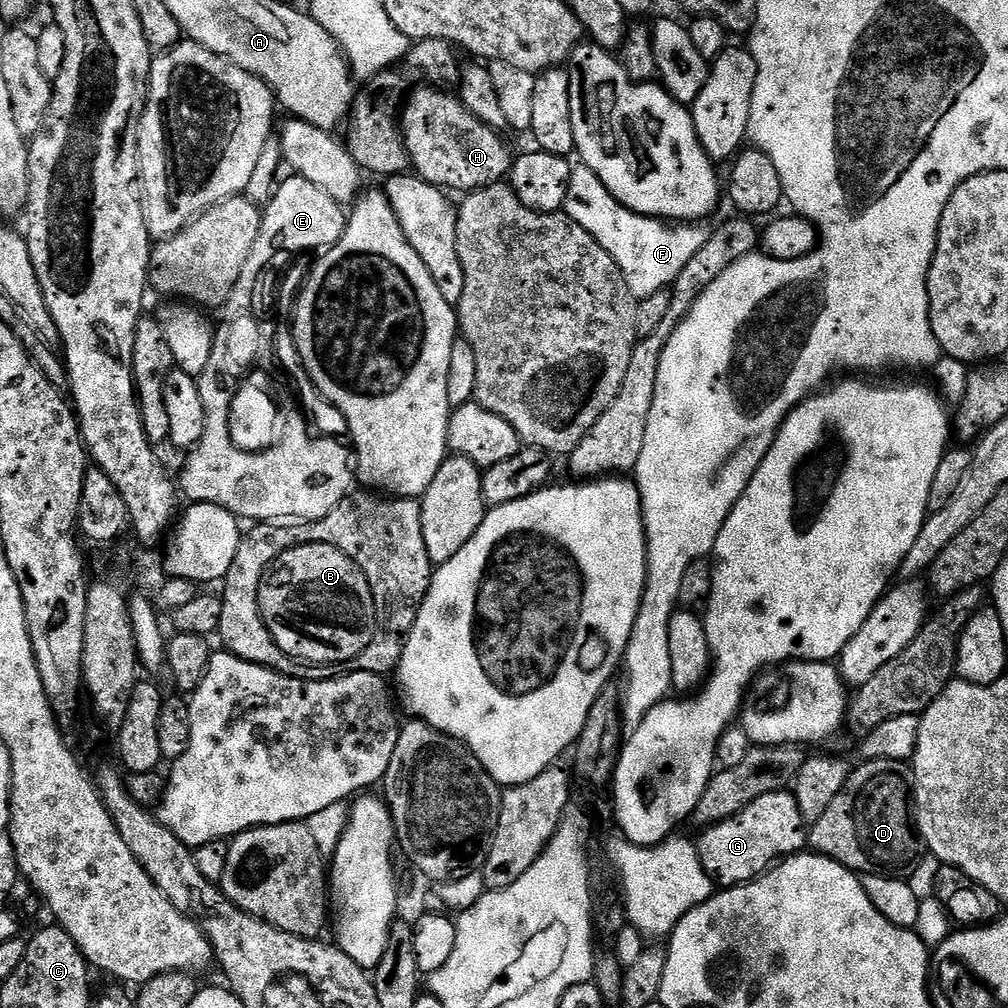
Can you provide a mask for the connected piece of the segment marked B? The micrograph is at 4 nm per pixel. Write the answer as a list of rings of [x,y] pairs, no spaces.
[[[299,544],[282,553],[260,583],[260,613],[274,642],[305,664],[345,664],[362,654],[376,637],[376,607],[370,582],[352,557],[333,544]]]

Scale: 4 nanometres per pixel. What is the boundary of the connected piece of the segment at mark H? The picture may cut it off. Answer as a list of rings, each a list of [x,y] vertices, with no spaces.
[[[436,86],[411,89],[410,95],[402,105],[402,131],[404,145],[412,159],[415,175],[427,184],[435,184],[441,190],[457,188],[460,194],[476,191],[478,188],[489,188],[492,184],[501,183],[511,173],[514,152],[508,149],[501,133],[486,120],[481,120],[460,100],[459,95],[447,96],[447,91]]]

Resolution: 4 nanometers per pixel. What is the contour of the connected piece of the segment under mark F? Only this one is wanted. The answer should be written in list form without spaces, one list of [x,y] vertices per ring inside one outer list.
[[[581,164],[573,167],[564,212],[614,258],[616,265],[623,270],[631,292],[639,300],[669,289],[690,259],[709,241],[712,233],[700,222],[670,225],[657,217],[630,211],[617,202],[589,167]]]

